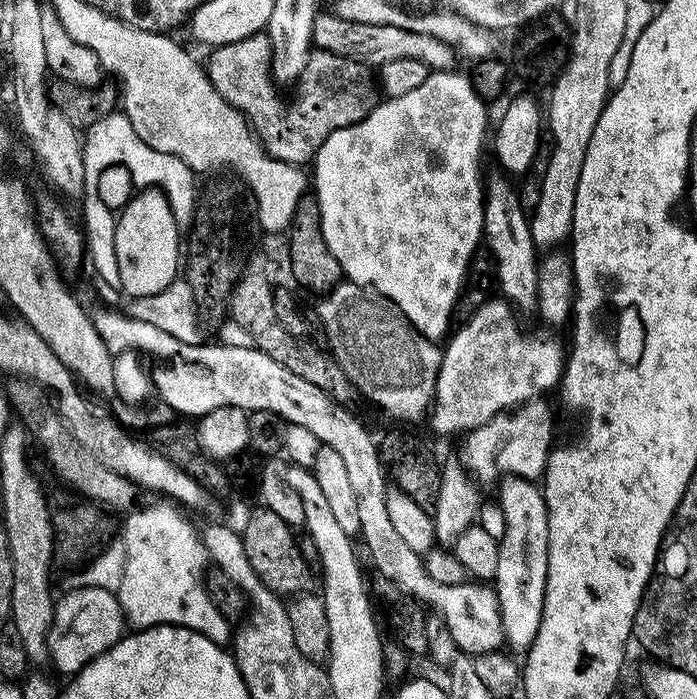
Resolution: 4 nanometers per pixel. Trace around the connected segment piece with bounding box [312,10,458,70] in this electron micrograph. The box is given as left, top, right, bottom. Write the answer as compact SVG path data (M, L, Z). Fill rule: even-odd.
M321 11L314 18L313 45L321 52L338 54L359 64L383 66L399 60L417 60L429 70L452 70L457 67L458 53L444 41L430 34L414 33L400 26L370 25L369 23L347 21L336 16L335 11Z

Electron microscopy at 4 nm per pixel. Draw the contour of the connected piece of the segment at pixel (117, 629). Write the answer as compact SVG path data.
M80 588L65 591L62 596L64 597L55 601L53 620L49 626L48 654L51 663L56 663L57 670L65 672L65 677L71 678L119 642L121 636L125 635L126 621L115 592Z

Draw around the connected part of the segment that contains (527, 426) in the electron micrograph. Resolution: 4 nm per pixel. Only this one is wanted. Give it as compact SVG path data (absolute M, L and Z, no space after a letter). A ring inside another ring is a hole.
M547 399L529 400L519 408L494 417L463 439L462 463L481 485L495 485L501 478L520 476L524 480L539 481L548 466L548 454L554 447L552 441L552 408Z

